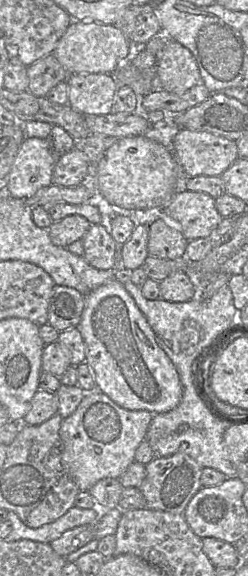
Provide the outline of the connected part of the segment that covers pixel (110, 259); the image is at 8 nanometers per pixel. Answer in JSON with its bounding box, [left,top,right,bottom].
[82,224,116,269]

